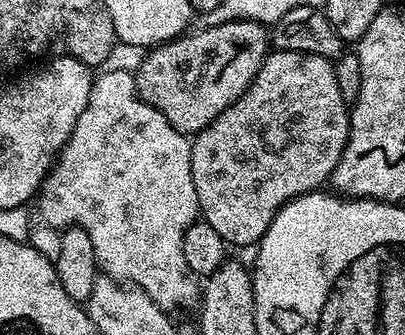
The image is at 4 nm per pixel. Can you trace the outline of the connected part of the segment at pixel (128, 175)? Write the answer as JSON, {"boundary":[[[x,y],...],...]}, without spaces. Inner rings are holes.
{"boundary":[[[113,70],[111,73],[99,71],[93,77],[90,93],[88,94],[88,106],[84,106],[84,114],[76,122],[68,142],[58,153],[51,169],[46,174],[42,187],[36,193],[36,205],[38,212],[42,215],[42,220],[46,224],[51,224],[57,230],[65,230],[71,226],[77,226],[88,230],[88,238],[92,238],[92,250],[96,250],[96,259],[98,267],[105,275],[113,280],[125,282],[127,285],[144,290],[152,302],[156,302],[160,307],[167,310],[174,308],[192,309],[200,300],[200,284],[196,279],[190,267],[184,262],[184,234],[188,226],[192,226],[199,219],[198,199],[196,198],[196,186],[192,182],[192,154],[190,153],[191,141],[187,133],[176,130],[160,110],[148,106],[138,97],[136,82],[134,81],[134,72],[125,72],[124,70]]]}

